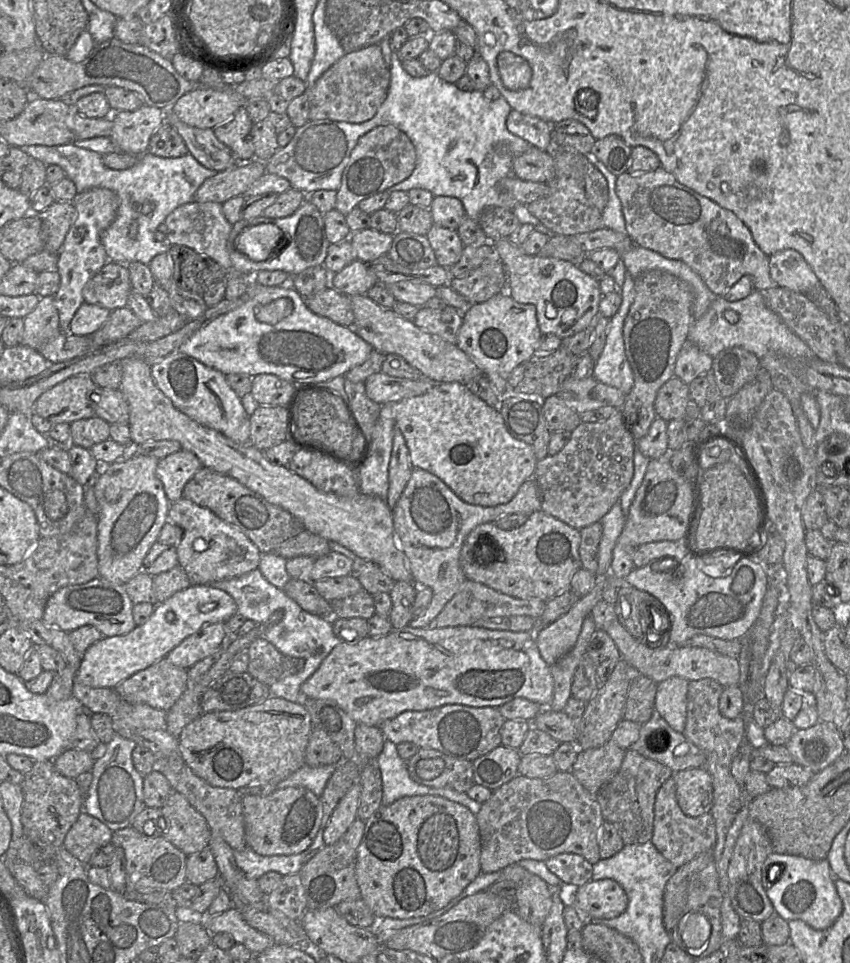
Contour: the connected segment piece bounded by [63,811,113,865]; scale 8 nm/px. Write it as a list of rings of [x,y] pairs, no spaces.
[[[82,811],[68,831],[63,847],[81,862],[89,865],[91,857],[103,846],[111,844],[113,831],[104,823]]]

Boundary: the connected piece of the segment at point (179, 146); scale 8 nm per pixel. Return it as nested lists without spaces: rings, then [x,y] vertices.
[[[167,119],[152,134],[147,152],[165,158],[181,157],[189,153],[183,138]]]

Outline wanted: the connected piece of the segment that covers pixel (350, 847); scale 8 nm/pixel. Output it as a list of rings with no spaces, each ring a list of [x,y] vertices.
[[[356,819],[334,844],[324,845],[303,864],[298,875],[305,891],[307,909],[335,907],[346,900],[360,898],[355,875],[357,848],[364,833],[365,823]]]

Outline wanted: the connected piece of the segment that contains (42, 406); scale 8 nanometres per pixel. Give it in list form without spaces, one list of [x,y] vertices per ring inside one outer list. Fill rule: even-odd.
[[[90,375],[66,379],[43,393],[35,402],[32,413],[53,424],[68,423],[95,415],[92,395],[98,390]]]

